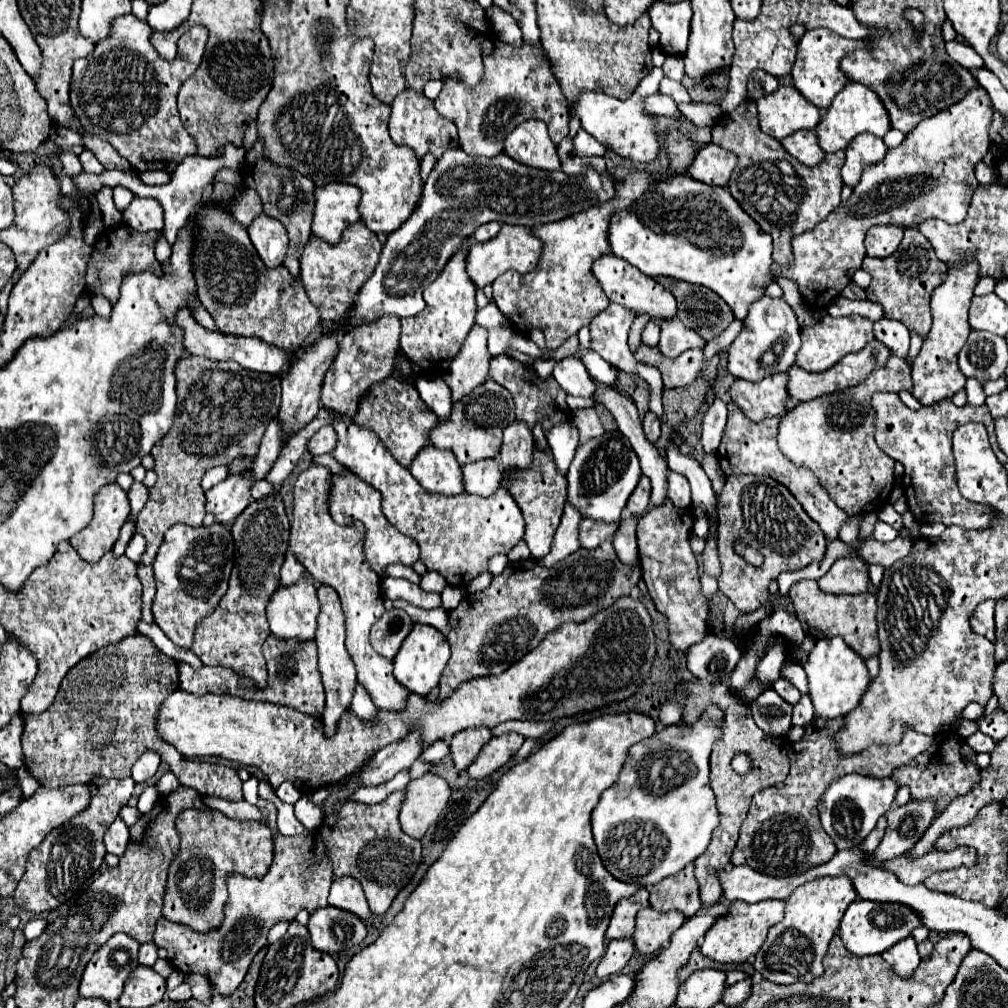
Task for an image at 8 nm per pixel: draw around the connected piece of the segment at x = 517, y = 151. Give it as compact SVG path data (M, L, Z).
M526 120L522 122L522 126L514 128L504 140L504 154L524 166L560 170L556 146L552 144L544 122L538 120Z

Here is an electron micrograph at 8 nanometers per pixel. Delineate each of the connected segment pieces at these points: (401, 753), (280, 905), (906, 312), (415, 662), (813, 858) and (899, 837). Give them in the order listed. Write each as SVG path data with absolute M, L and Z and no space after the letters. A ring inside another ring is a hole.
M410 732L404 740L394 742L390 746L384 746L372 756L372 762L362 770L354 782L362 780L364 786L378 786L388 780L392 780L400 770L408 770L414 760L420 758L424 750L424 742L420 738L420 732Z
M318 832L310 836L282 836L276 834L274 842L274 862L266 876L246 878L242 874L228 874L228 902L224 906L224 920L218 928L206 934L190 930L190 926L174 924L164 916L156 922L154 944L168 950L168 960L172 966L186 974L202 974L218 986L222 994L232 994L246 976L246 970L258 950L266 944L270 928L278 922L292 922L298 910L306 908L314 912L316 908L328 906L328 890L334 880L330 858L326 846Z
M908 228L898 250L886 258L864 258L862 268L872 276L872 284L866 290L870 302L878 302L884 306L886 318L894 318L904 322L910 330L916 330L922 338L932 328L932 314L930 314L930 296L936 286L946 280L948 266L938 262L934 248L930 242L920 234L918 228Z
M414 624L412 632L408 634L408 638L404 640L398 654L392 660L394 662L392 674L410 692L428 696L438 686L440 674L442 674L448 658L450 658L450 646L448 646L446 636L428 624Z
M842 718L814 720L806 726L804 738L790 746L790 774L784 780L784 788L766 788L752 798L748 816L740 828L738 844L732 852L734 866L750 866L762 874L784 878L828 862L836 854L836 846L820 826L818 798L822 798L834 776L862 774L888 778L894 770L898 770L898 766L906 766L906 762L926 752L934 742L932 736L906 728L898 746L870 746L862 754L840 756L836 752L834 734L842 728L842 724Z
M926 798L926 802L908 800L904 806L894 806L890 812L886 812L888 828L874 852L876 860L884 862L906 854L914 846L914 842L918 842L918 838L922 838L922 834L928 830L934 816L934 798Z

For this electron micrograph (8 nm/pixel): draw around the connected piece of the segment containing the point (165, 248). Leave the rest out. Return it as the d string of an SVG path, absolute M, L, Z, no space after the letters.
M158 234L156 242L154 242L154 250L156 250L156 260L158 260L158 262L166 262L166 260L170 258L172 250L170 250L170 244L166 242L164 234Z

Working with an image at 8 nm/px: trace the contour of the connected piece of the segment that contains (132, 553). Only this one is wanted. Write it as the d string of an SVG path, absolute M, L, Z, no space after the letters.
M136 532L136 534L132 536L128 548L126 548L126 556L128 556L132 562L138 564L140 558L142 558L142 554L144 554L144 550L146 550L146 538Z

